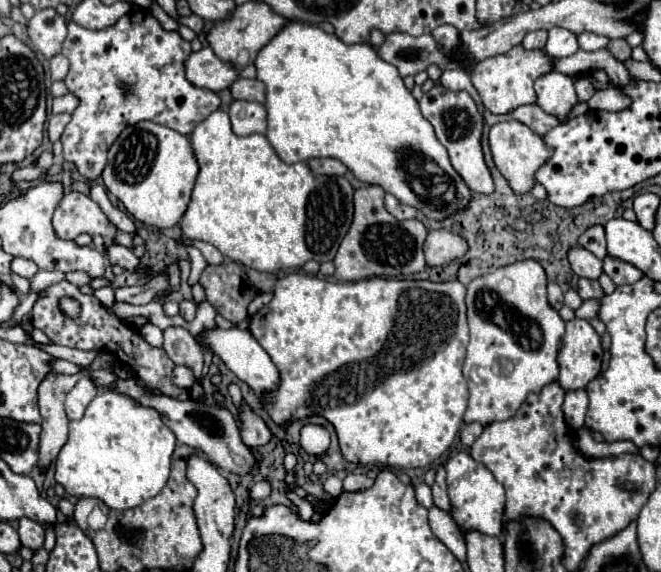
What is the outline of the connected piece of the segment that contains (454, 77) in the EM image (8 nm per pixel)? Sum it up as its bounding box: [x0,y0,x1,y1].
[441,70,485,114]

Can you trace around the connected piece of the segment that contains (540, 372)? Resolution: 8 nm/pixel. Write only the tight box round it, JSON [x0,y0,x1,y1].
[462,260,565,426]

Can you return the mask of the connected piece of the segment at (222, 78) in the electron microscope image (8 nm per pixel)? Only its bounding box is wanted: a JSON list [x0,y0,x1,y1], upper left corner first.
[185,46,239,92]

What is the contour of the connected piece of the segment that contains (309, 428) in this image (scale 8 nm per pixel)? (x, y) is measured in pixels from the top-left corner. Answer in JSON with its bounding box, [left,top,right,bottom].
[301,424,329,456]

